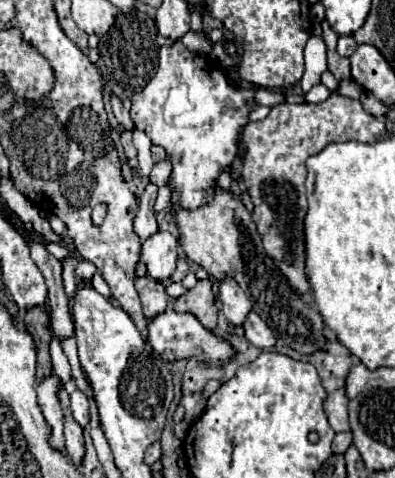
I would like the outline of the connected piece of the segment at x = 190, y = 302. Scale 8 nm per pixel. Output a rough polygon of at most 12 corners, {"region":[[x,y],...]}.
{"region":[[198,281],[174,303],[208,331],[216,329],[218,307],[212,281]]}

